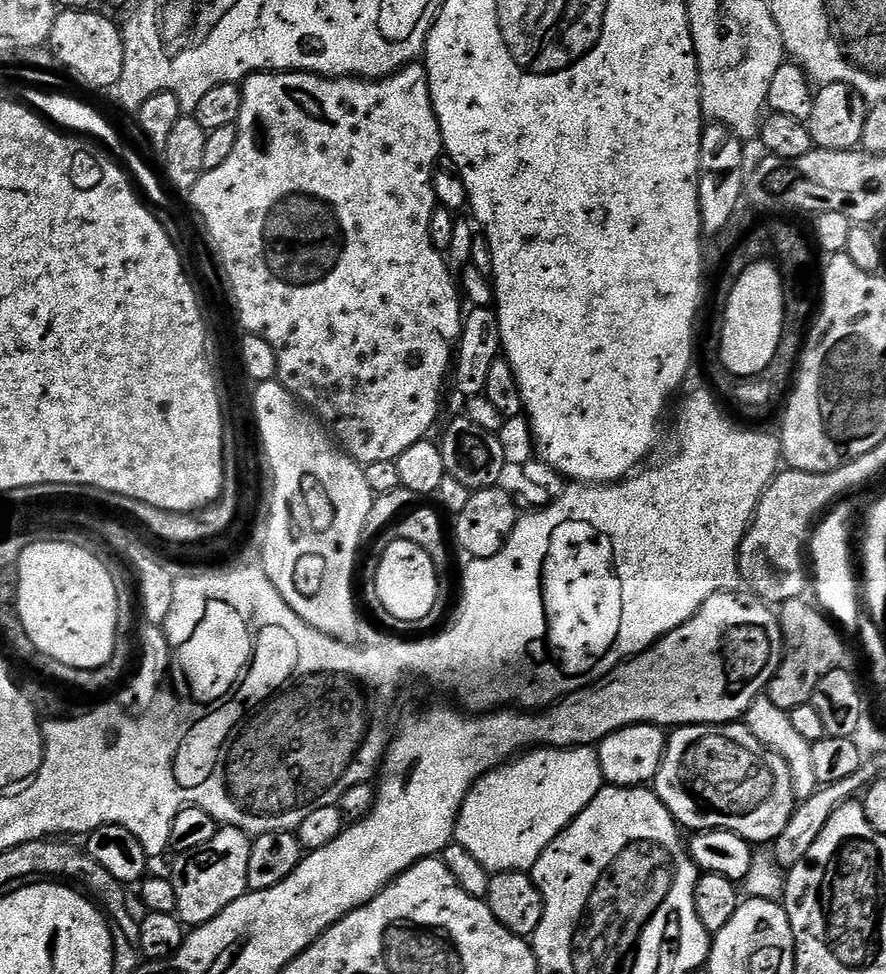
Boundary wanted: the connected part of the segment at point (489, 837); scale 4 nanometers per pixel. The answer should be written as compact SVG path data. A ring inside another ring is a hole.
M595 747L582 748L537 748L528 750L519 758L487 772L472 785L460 807L456 819L455 843L466 846L489 874L498 872L531 873L538 858L562 834L569 824L594 802L606 781L600 765L600 753Z

